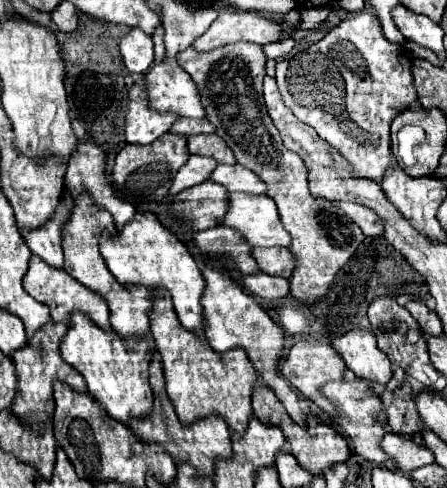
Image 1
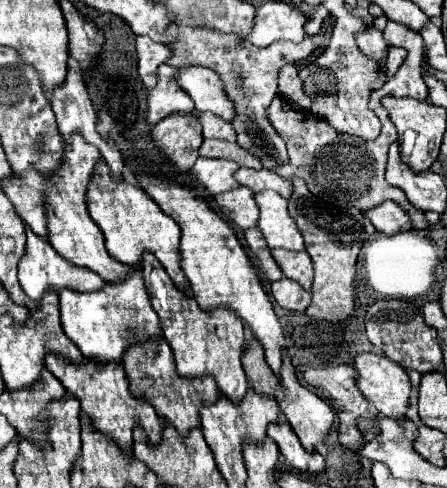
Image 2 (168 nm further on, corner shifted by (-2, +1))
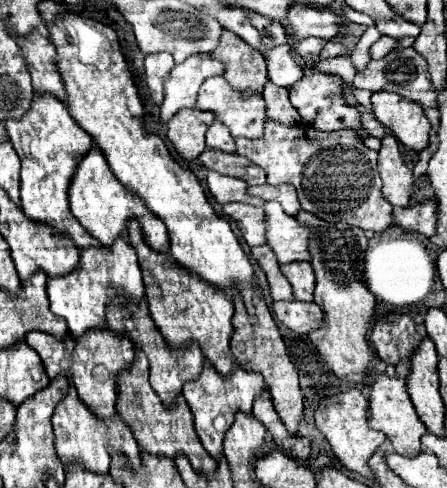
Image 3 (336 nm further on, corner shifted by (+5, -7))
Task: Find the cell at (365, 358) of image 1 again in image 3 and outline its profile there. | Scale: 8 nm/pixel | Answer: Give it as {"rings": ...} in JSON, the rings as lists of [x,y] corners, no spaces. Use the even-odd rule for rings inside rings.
{"rings":[[[380,376],[370,390],[370,428],[380,430],[388,436],[390,444],[394,446],[400,456],[416,456],[416,452],[422,452],[420,448],[420,438],[428,432],[426,426],[420,422],[414,404],[406,392],[406,382],[402,378],[388,378]]]}

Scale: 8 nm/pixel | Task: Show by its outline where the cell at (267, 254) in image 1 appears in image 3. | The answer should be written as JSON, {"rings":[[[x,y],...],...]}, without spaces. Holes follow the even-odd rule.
{"rings":[[[290,262],[290,264],[282,264],[280,268],[292,284],[294,298],[302,302],[310,302],[314,298],[314,284],[316,284],[310,262]]]}

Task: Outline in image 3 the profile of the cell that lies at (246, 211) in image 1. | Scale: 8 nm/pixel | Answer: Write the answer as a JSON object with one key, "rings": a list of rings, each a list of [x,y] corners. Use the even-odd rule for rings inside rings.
{"rings":[[[266,202],[266,230],[268,230],[268,246],[278,256],[280,264],[310,260],[308,252],[308,228],[300,226],[296,218],[288,216],[280,204]]]}

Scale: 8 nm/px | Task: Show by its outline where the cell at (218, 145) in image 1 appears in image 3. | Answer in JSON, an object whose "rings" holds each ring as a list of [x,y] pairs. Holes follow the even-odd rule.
{"rings":[[[206,148],[200,154],[200,162],[208,168],[208,170],[216,170],[224,176],[234,176],[234,178],[242,178],[248,184],[264,184],[264,170],[260,170],[258,164],[250,162],[248,158],[240,156],[240,154],[228,154],[228,152],[220,152],[220,150],[212,150]]]}

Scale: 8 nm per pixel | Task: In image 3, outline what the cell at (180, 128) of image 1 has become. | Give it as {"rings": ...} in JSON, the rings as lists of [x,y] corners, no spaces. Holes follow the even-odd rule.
{"rings":[[[216,120],[208,128],[208,132],[206,132],[206,146],[208,148],[216,148],[216,150],[224,150],[224,152],[236,152],[236,142],[230,136],[228,128],[220,120]]]}

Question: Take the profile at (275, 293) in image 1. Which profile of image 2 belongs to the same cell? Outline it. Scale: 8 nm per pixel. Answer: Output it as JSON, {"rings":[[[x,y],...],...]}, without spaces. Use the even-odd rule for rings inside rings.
{"rings":[[[281,278],[277,282],[271,282],[271,294],[275,296],[275,302],[281,308],[305,312],[305,308],[311,302],[311,294],[303,290],[297,282],[291,282],[289,278]]]}

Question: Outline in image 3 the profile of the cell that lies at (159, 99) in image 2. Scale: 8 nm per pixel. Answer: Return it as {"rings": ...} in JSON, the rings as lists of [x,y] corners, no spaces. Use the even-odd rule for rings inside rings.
{"rings":[[[194,54],[182,64],[176,64],[170,74],[170,80],[166,82],[166,96],[160,106],[162,120],[168,122],[180,108],[196,106],[200,84],[206,78],[222,72],[224,64],[220,60],[210,58],[208,54]]]}

